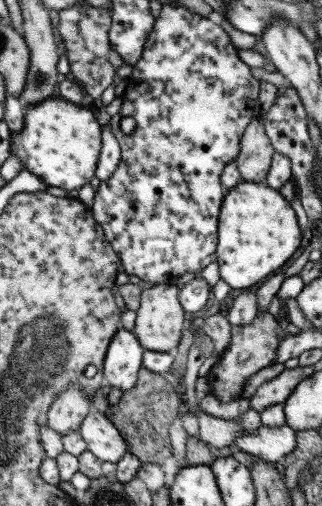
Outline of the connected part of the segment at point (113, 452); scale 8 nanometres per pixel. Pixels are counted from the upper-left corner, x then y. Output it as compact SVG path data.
M91 409L82 419L78 431L86 443L85 449L100 460L115 464L125 453L123 436L103 412Z

